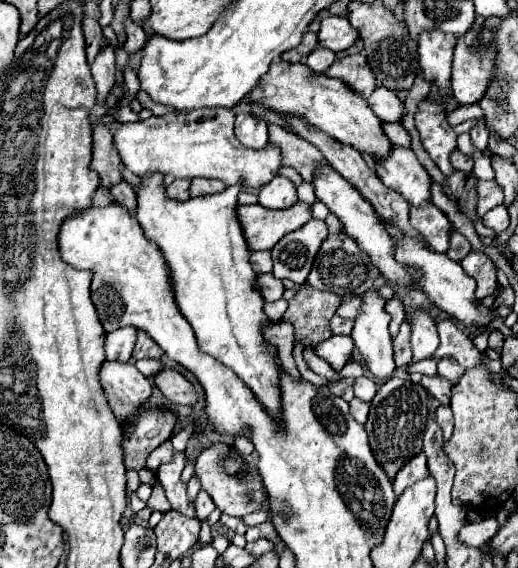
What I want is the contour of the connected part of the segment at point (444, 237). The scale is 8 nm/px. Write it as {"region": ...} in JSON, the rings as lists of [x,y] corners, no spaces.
{"region":[[[425,204],[423,208],[411,208],[409,222],[425,238],[425,242],[431,250],[435,250],[435,252],[449,250],[451,222],[437,206]]]}

